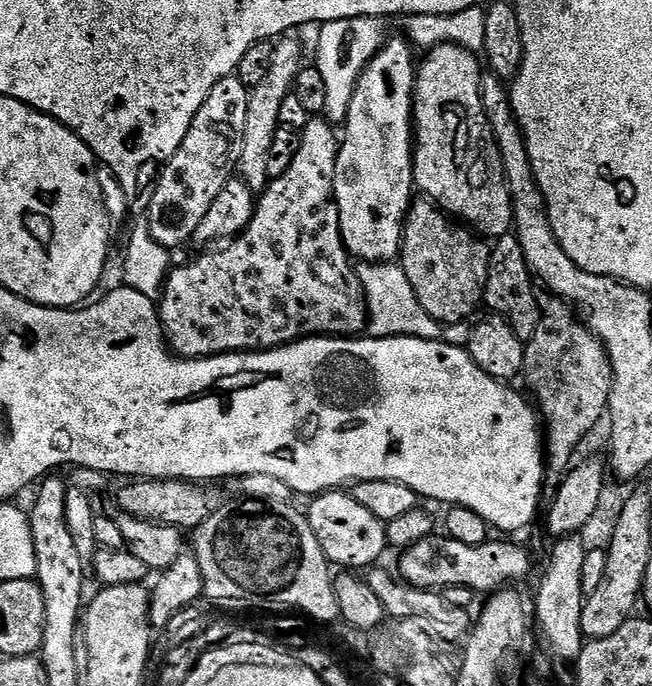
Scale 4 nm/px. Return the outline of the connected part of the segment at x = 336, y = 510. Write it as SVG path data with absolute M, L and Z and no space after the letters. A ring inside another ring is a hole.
M328 490L317 496L320 497L306 508L306 515L310 530L314 530L314 538L318 538L318 546L322 546L326 559L333 565L341 564L340 568L344 570L367 569L375 565L384 548L389 547L385 521L370 514L370 510L366 510L366 506L362 506L347 491Z

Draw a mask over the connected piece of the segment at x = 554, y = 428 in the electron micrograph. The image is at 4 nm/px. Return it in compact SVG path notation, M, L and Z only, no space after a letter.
M551 294L541 295L539 302L538 330L534 330L524 345L522 380L532 391L531 399L542 421L547 467L549 464L554 471L563 473L573 463L576 447L595 430L603 416L605 419L612 389L612 367L604 341L578 318L571 304Z

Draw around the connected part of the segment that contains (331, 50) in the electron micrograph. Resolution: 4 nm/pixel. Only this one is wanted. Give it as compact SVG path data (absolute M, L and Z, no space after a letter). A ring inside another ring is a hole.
M359 16L354 19L338 19L319 27L318 42L316 44L316 68L320 71L320 80L324 83L324 112L329 124L333 126L343 125L350 110L350 98L354 98L354 90L358 78L366 70L366 66L378 54L378 50L384 47L384 41L388 38L387 24L381 17Z

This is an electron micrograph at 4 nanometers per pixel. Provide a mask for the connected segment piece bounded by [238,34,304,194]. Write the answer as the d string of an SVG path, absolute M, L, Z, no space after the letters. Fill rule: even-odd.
M285 34L272 44L272 57L270 58L270 70L265 80L248 94L246 106L246 130L242 134L242 154L238 165L239 179L245 180L252 193L259 194L268 187L270 177L266 166L270 163L270 142L274 142L276 129L281 127L278 118L278 110L282 110L282 102L293 91L292 83L300 72L300 55L304 48L296 34Z

